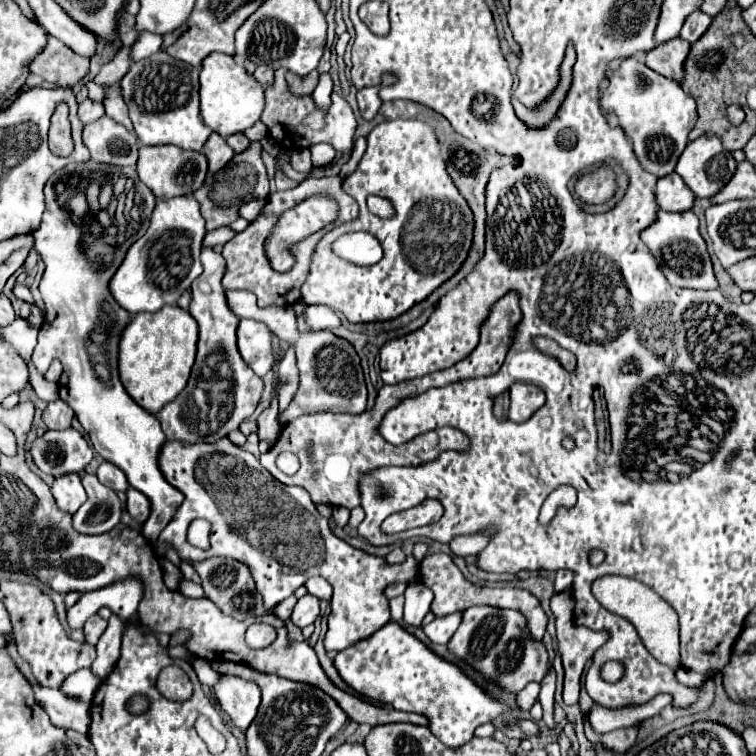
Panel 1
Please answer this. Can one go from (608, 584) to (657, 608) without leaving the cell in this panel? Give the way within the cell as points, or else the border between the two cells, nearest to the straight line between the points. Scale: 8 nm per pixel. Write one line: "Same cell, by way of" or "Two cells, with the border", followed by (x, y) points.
Same cell, by way of (650, 605)

